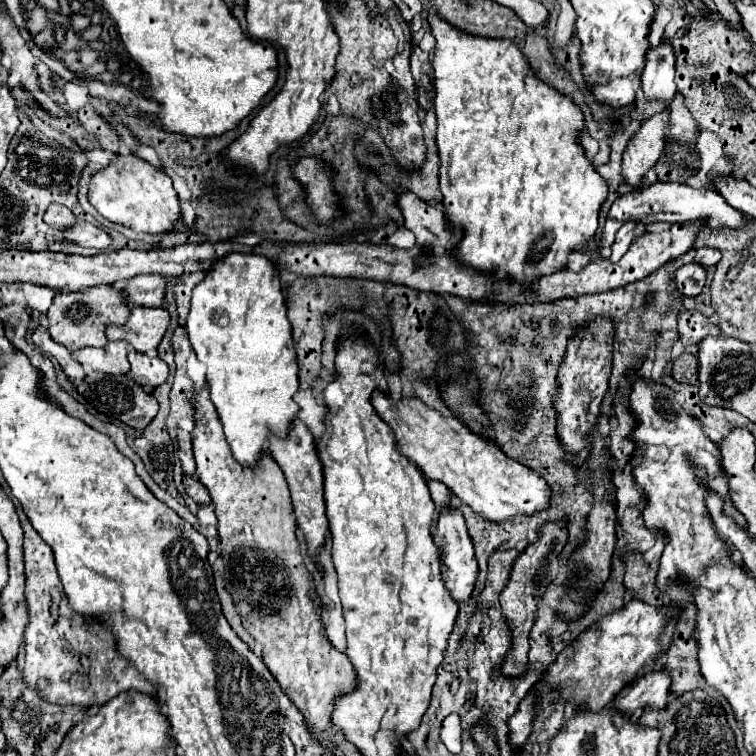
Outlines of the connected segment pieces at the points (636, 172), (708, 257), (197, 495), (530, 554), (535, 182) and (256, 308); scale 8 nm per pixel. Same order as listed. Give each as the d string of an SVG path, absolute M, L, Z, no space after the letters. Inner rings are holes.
M662 112L652 116L642 124L636 136L630 140L624 158L622 158L622 174L628 184L640 188L642 176L658 162L664 154L664 142L668 136L668 116L670 112Z
M698 248L694 262L698 262L700 266L708 268L708 266L716 266L720 262L720 252L714 248Z
M184 476L184 488L196 500L196 504L208 504L210 502L210 494L206 492L206 486L198 480L198 476Z
M548 522L548 524L542 524L540 528L540 536L536 542L528 544L526 550L514 560L512 564L512 570L510 570L510 578L500 594L500 604L502 604L502 614L508 622L508 630L512 634L512 648L510 652L506 654L506 660L502 664L502 676L506 678L518 678L526 672L528 668L528 634L534 626L534 620L536 620L536 610L538 610L538 604L544 600L544 594L546 594L546 588L556 580L556 574L558 574L558 558L564 550L568 542L568 526L566 522Z
M434 6L428 8L428 22L432 28L432 36L436 38L434 54L432 54L432 68L434 68L434 86L436 86L436 98L434 98L434 110L438 110L438 130L436 130L436 144L440 150L440 190L444 194L444 208L450 224L462 226L464 228L464 238L458 242L458 260L464 264L470 264L480 270L494 272L496 268L496 280L512 278L520 284L530 284L534 278L558 272L566 266L566 256L578 248L586 246L598 228L598 212L608 196L608 184L606 180L596 172L592 162L584 156L584 150L580 146L580 134L584 132L584 114L580 108L568 98L562 96L556 88L548 86L542 82L536 72L532 72L530 62L526 56L520 52L518 46L512 44L512 40L498 40L498 38L482 38L482 36L472 36L450 22L442 20L438 10Z
M232 252L230 256L218 260L218 264L214 264L214 268L206 272L204 280L192 290L188 334L198 360L206 366L210 398L224 426L232 454L240 464L254 466L260 454L268 450L266 440L272 434L284 438L290 422L298 416L300 410L292 400L294 392L298 390L298 366L292 344L292 328L286 316L286 298L274 262L252 252Z

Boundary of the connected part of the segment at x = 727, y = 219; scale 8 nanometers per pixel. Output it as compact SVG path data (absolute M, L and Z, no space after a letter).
M654 182L650 186L644 186L638 192L630 192L620 196L612 208L610 214L606 218L606 226L604 232L600 236L600 248L606 248L612 244L616 230L626 224L628 220L642 220L644 224L652 224L652 222L686 222L686 220L700 220L704 222L708 228L738 228L742 226L746 220L742 218L742 214L728 206L726 200L722 200L722 196L716 190L710 188L692 188L688 184L682 182Z

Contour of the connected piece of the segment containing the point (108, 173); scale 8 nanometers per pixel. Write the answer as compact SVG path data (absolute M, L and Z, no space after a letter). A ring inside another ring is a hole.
M134 154L118 156L114 164L94 174L90 182L88 200L106 220L128 226L138 234L140 232L148 232L148 234L170 232L174 222L180 218L178 196L176 196L170 176L164 170L150 166L148 162L140 160Z

